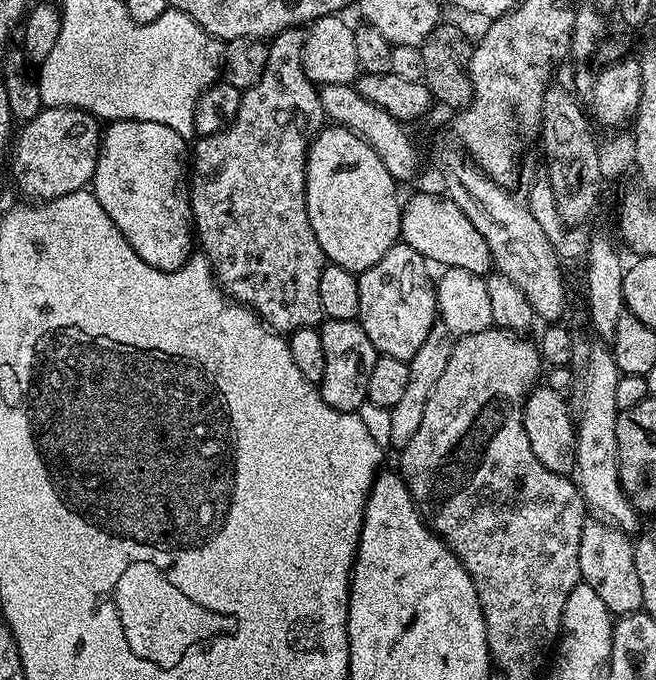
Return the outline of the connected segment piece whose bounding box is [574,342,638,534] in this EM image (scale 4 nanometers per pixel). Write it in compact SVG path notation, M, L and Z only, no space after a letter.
M604 342L593 343L590 350L590 366L586 370L586 391L582 393L582 406L578 410L576 426L576 471L580 493L584 495L585 505L592 508L597 517L610 518L611 523L625 532L635 533L638 513L628 501L618 474L618 438L616 419L620 413L614 402L621 378L618 366L612 357L611 347Z

